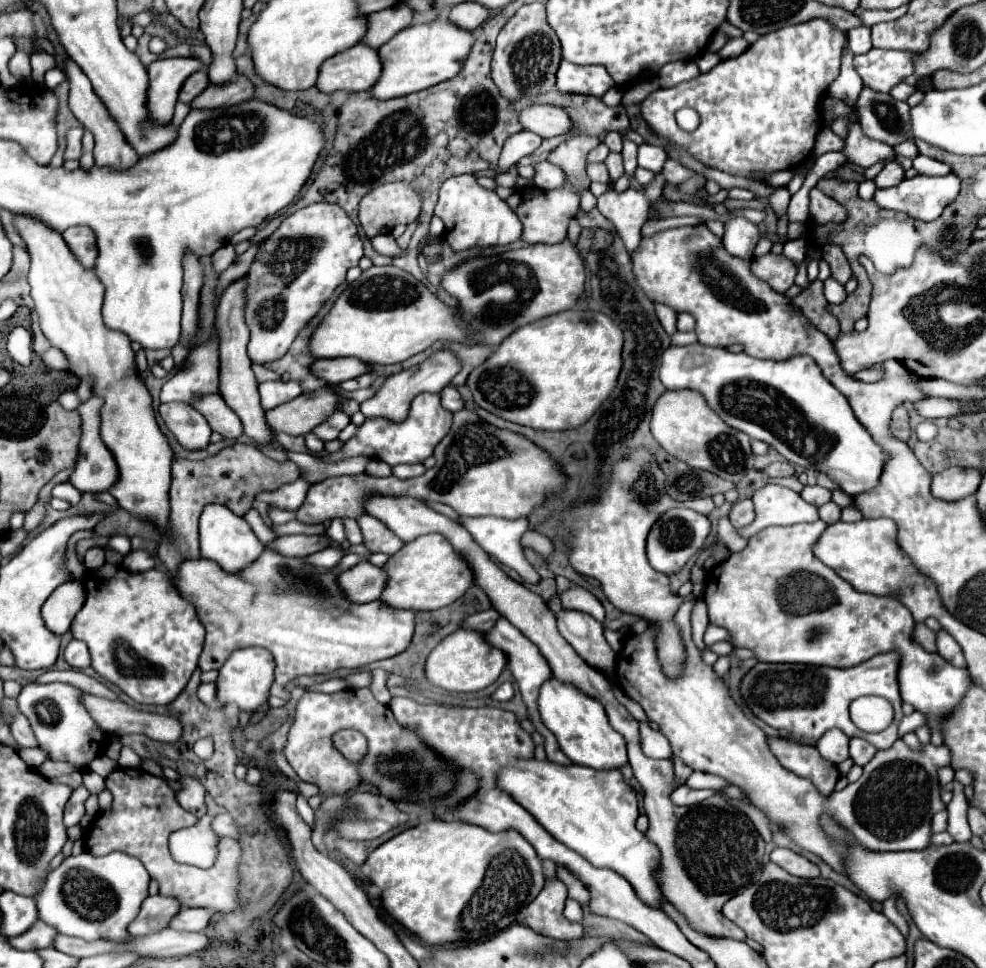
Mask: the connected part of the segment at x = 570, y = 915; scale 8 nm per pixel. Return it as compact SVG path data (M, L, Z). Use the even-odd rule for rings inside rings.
M568 897L568 899L566 899L566 905L564 905L564 917L566 917L568 921L576 921L576 923L580 923L582 917L584 917L580 903Z

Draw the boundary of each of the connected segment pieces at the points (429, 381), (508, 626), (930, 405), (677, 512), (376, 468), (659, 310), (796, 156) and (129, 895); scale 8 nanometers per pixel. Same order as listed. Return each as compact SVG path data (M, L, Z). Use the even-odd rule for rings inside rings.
M446 349L436 351L436 353L434 353L430 359L426 359L422 365L412 367L412 369L408 369L408 371L400 371L400 373L388 377L388 379L384 381L384 385L378 389L378 393L376 393L372 399L368 399L368 401L364 401L364 403L360 405L360 411L362 411L366 417L380 417L380 419L388 419L388 421L404 421L404 419L408 417L410 403L412 403L412 399L414 399L418 393L422 393L422 391L430 391L430 393L432 393L432 391L434 391L434 393L442 391L442 389L454 379L454 375L456 375L460 369L462 369L462 363L460 363L460 359L458 359L452 351L446 351Z
M502 617L498 619L498 623L496 623L496 627L494 627L492 631L484 633L484 637L486 637L486 641L488 641L492 647L498 647L498 649L502 649L502 651L506 653L506 657L508 657L508 669L512 671L512 675L514 675L514 679L516 679L516 683L518 683L518 687L520 687L524 705L526 705L526 709L528 709L528 717L530 717L532 725L536 727L536 731L544 737L544 749L546 749L548 759L554 761L554 763L560 763L560 765L570 765L572 761L560 751L560 747L558 747L558 743L556 743L556 737L544 727L544 723L542 723L542 719L540 719L540 715L538 715L538 691L540 691L542 683L546 683L548 679L552 679L550 665L544 661L544 655L540 653L540 649L538 649L534 643L530 643L530 639L526 639L508 619L502 619Z
M930 397L930 399L914 403L914 409L926 419L934 419L934 417L956 417L956 415L960 415L962 405L952 399Z
M670 509L652 525L648 539L646 539L646 553L650 565L664 573L674 575L678 573L706 543L706 537L710 535L710 521L706 515L700 515L692 509Z
M372 459L368 469L366 469L366 473L372 475L372 477L390 477L392 475L392 467L382 463L382 461L378 461L378 459Z
M656 303L656 315L658 315L658 319L660 319L660 323L662 323L662 327L666 329L668 335L676 333L676 313L674 313L672 307Z
M814 19L800 25L782 27L774 33L760 35L758 41L750 43L748 49L734 57L720 61L708 73L702 73L686 83L670 89L658 89L650 93L642 103L642 119L654 135L666 139L670 147L682 147L696 161L720 169L734 177L746 177L752 181L762 181L764 177L802 165L810 159L816 135L822 129L822 117L818 101L830 83L840 75L842 51L846 47L846 33L834 27L830 21ZM682 107L692 107L700 115L700 125L696 131L686 133L678 127L674 113Z
M86 853L70 855L58 869L48 875L42 893L36 897L38 919L56 931L84 941L96 939L130 939L128 923L138 915L142 901L148 897L150 875L142 863L126 853L96 857Z

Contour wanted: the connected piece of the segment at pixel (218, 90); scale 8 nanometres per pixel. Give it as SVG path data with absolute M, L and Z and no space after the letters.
M236 73L236 79L224 85L208 85L202 95L198 95L192 103L194 109L216 109L216 107L230 107L234 103L242 103L254 95L252 83L242 75Z

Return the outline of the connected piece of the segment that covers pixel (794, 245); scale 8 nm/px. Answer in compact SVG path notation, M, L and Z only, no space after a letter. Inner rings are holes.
M796 239L796 241L786 241L784 243L784 257L790 259L794 265L800 265L808 253L806 239Z

